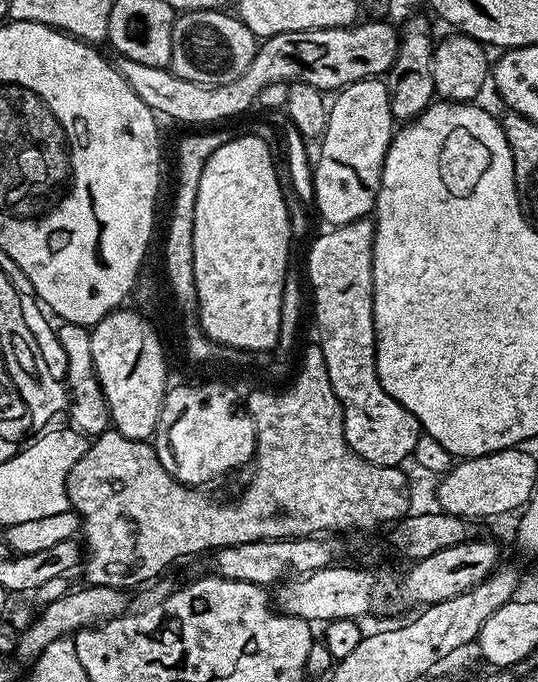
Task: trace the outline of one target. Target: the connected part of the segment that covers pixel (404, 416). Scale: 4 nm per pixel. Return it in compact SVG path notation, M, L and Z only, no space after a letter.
M365 218L362 220L355 220L354 222L350 222L349 224L337 224L335 226L329 227L328 232L324 232L320 237L317 238L316 241L312 244L312 249L308 252L308 280L312 283L312 300L316 303L316 328L320 331L320 337L318 337L318 343L320 349L322 350L322 354L326 358L326 370L330 374L330 386L334 386L334 396L337 396L340 399L340 405L342 406L342 410L344 411L344 437L346 438L346 442L348 443L348 447L352 449L353 452L356 453L357 457L361 460L368 460L371 464L380 464L384 468L395 468L397 466L403 465L403 460L406 461L411 457L412 451L414 450L414 446L418 442L418 438L422 434L422 429L419 422L414 418L414 414L410 414L410 410L406 410L401 404L398 402L394 402L394 398L390 398L390 394L386 394L386 390L382 386L382 382L378 378L378 370L376 369L376 335L374 334L374 310L372 309L372 251L374 250L374 238L376 237L376 226L375 223L371 219Z

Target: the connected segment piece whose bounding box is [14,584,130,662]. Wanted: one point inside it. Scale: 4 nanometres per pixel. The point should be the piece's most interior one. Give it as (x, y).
(80, 608)

